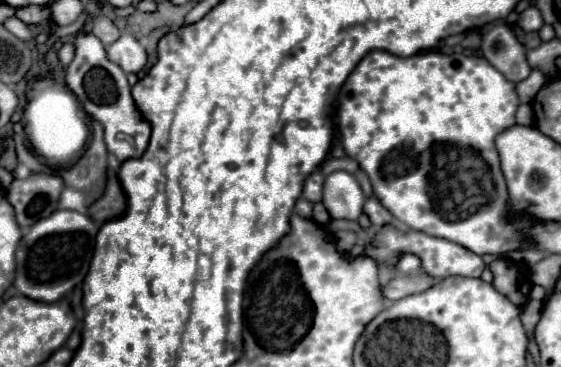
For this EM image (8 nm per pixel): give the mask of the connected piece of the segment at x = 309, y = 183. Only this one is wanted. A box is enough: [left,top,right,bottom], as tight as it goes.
[302,171,324,203]

